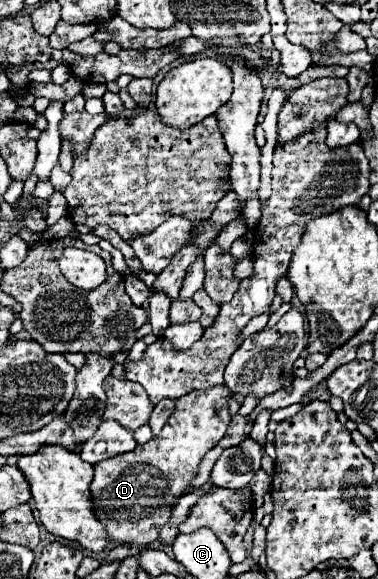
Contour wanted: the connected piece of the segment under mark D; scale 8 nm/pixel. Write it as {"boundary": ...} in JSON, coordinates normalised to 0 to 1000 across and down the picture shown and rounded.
{"boundary":[[[595,665],[505,675],[463,689],[463,706],[421,755],[368,769],[347,782],[294,789],[251,803],[251,824],[241,834],[246,876],[262,900],[283,910],[294,938],[394,941],[421,927],[426,910],[452,893],[458,862],[489,851],[537,786],[595,751],[611,720],[606,689],[611,672]]]}

